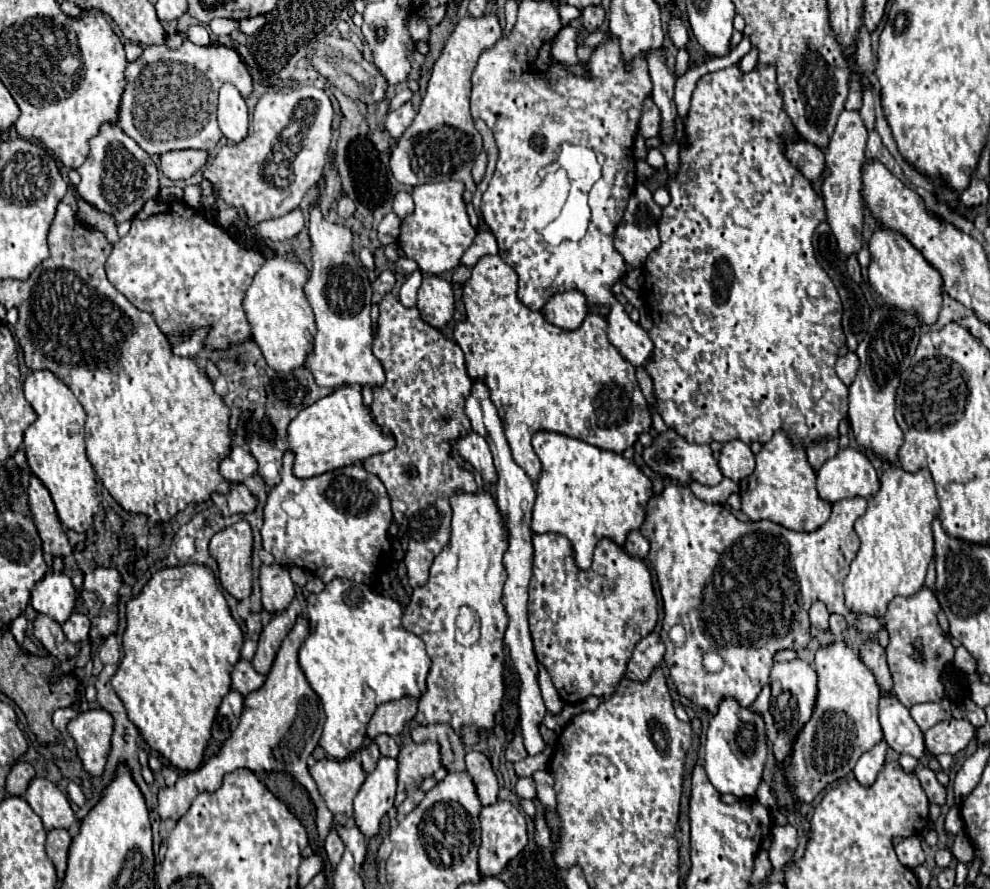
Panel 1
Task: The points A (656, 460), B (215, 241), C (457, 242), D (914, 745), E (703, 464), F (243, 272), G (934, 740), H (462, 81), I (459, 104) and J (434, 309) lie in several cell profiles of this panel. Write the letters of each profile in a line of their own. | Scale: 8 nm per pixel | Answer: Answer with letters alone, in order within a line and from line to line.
A E
B F
C
D
G
H I
J

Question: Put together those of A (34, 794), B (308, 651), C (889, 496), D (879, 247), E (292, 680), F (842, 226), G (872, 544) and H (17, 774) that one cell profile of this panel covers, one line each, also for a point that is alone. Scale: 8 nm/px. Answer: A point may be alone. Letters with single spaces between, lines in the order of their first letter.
A
B
C G
D
E
F
H

